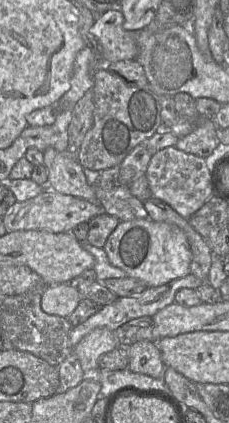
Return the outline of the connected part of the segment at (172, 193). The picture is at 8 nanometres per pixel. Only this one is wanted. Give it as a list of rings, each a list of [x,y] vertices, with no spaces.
[[[176,146],[159,150],[152,156],[146,172],[153,197],[168,204],[183,218],[189,219],[212,197],[209,165],[208,160],[181,151]]]

